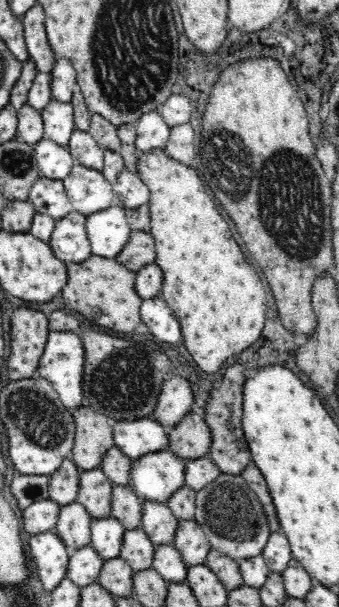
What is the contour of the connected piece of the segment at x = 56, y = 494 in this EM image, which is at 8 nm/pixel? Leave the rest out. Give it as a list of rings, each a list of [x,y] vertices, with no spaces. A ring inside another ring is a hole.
[[[64,458],[60,468],[49,477],[49,498],[60,506],[75,502],[78,498],[80,469],[69,458]]]

